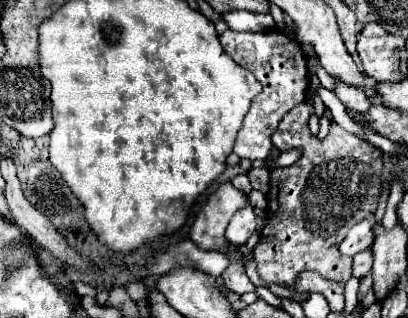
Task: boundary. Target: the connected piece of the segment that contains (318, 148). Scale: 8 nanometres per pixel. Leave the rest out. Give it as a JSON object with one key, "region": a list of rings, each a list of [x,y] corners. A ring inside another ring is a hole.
{"region":[[[303,102],[281,119],[273,133],[273,143],[279,151],[299,147],[301,157],[289,167],[269,169],[267,223],[261,231],[259,245],[253,249],[263,283],[281,285],[301,299],[309,299],[309,293],[295,291],[293,283],[297,283],[303,271],[317,271],[335,283],[347,283],[353,277],[351,257],[341,255],[339,245],[355,223],[375,213],[383,167],[383,155],[375,147],[347,133],[335,121],[325,139],[311,135],[307,121],[314,113],[314,107]]]}

